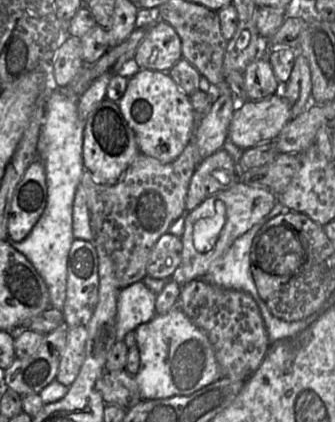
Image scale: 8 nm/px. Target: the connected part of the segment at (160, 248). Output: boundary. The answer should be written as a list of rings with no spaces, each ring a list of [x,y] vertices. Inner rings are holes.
[[[169,232],[162,235],[151,250],[147,266],[147,276],[155,279],[171,279],[181,263],[181,237]]]

